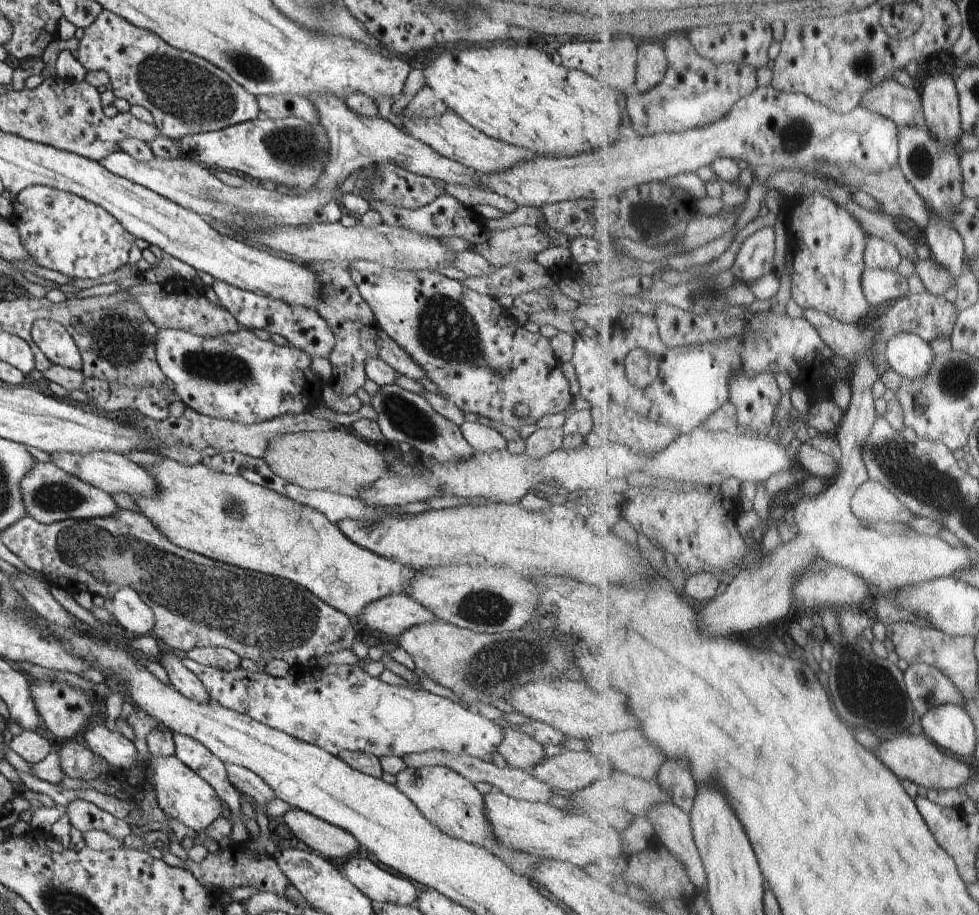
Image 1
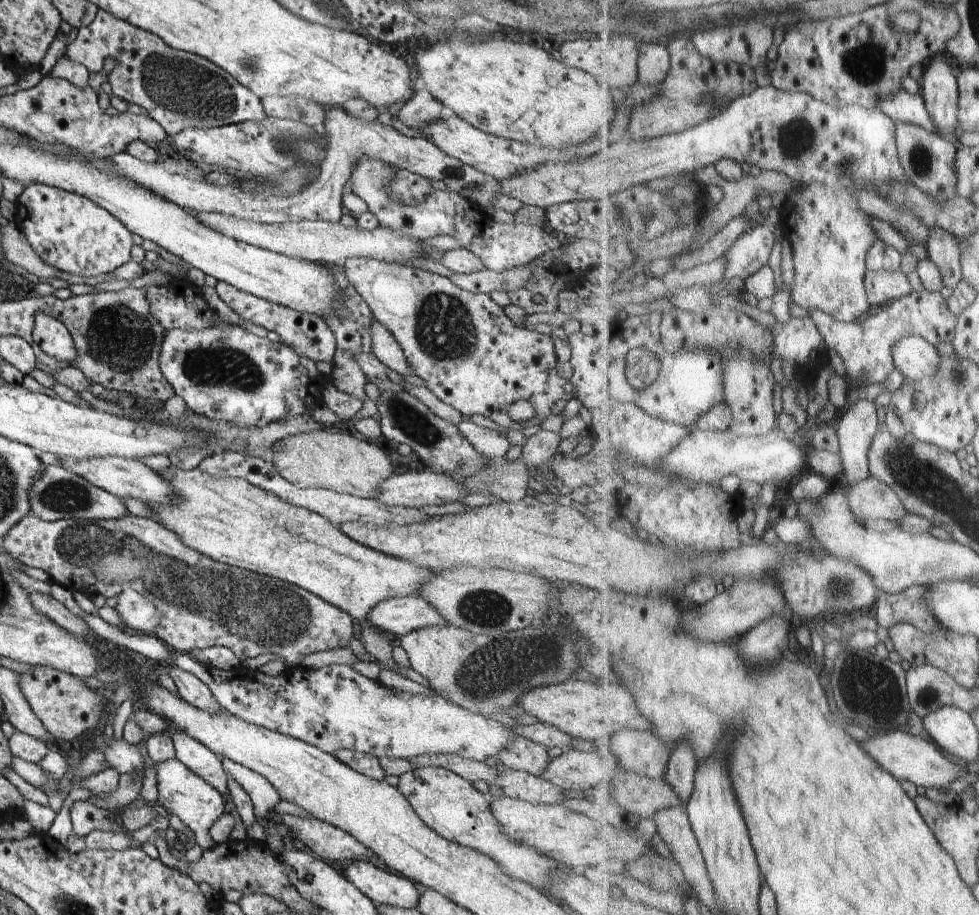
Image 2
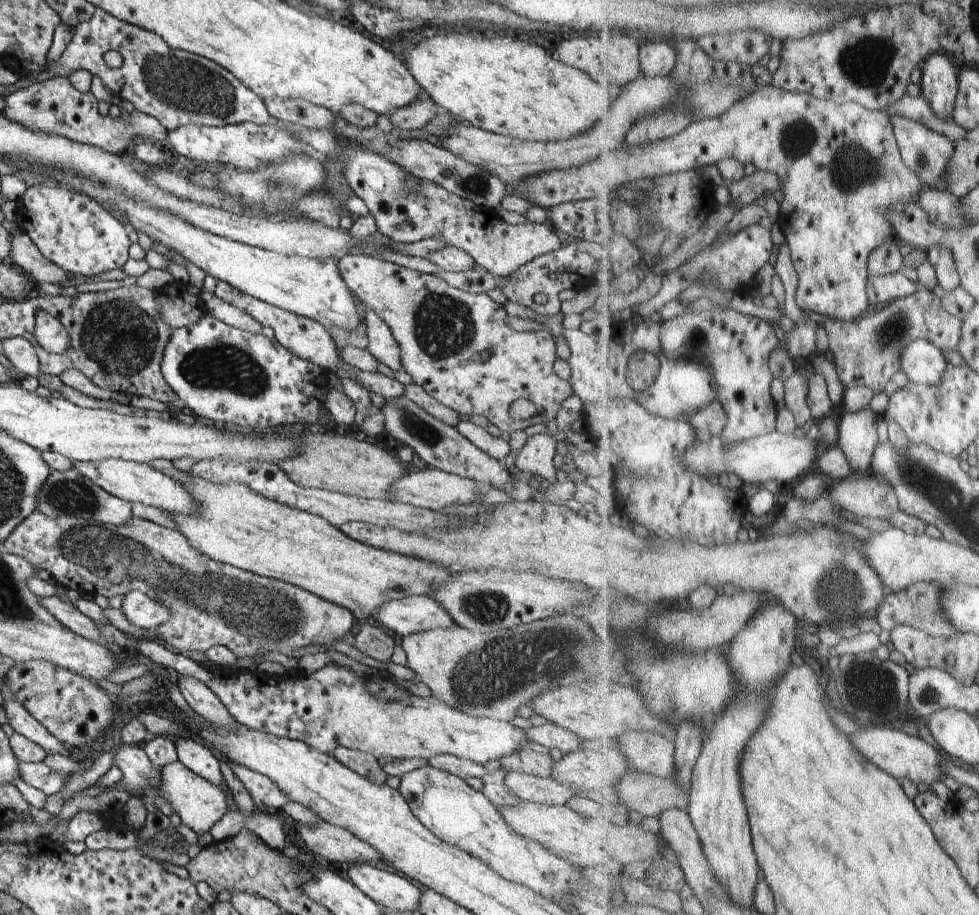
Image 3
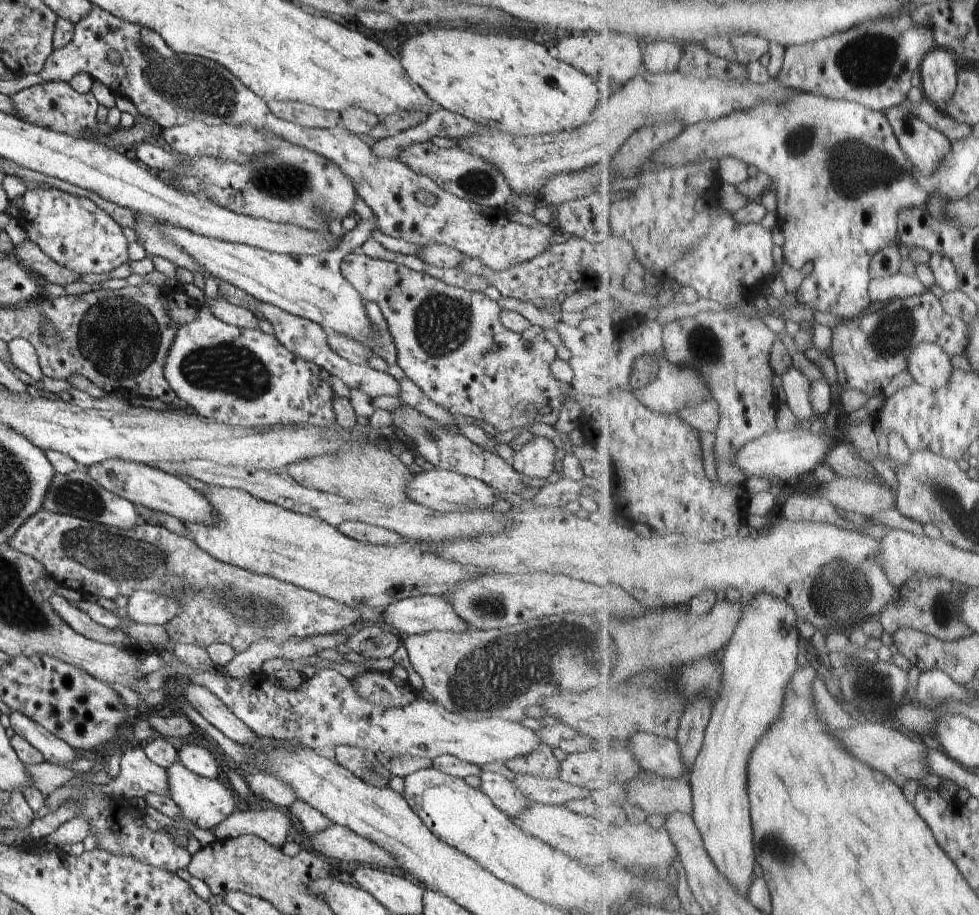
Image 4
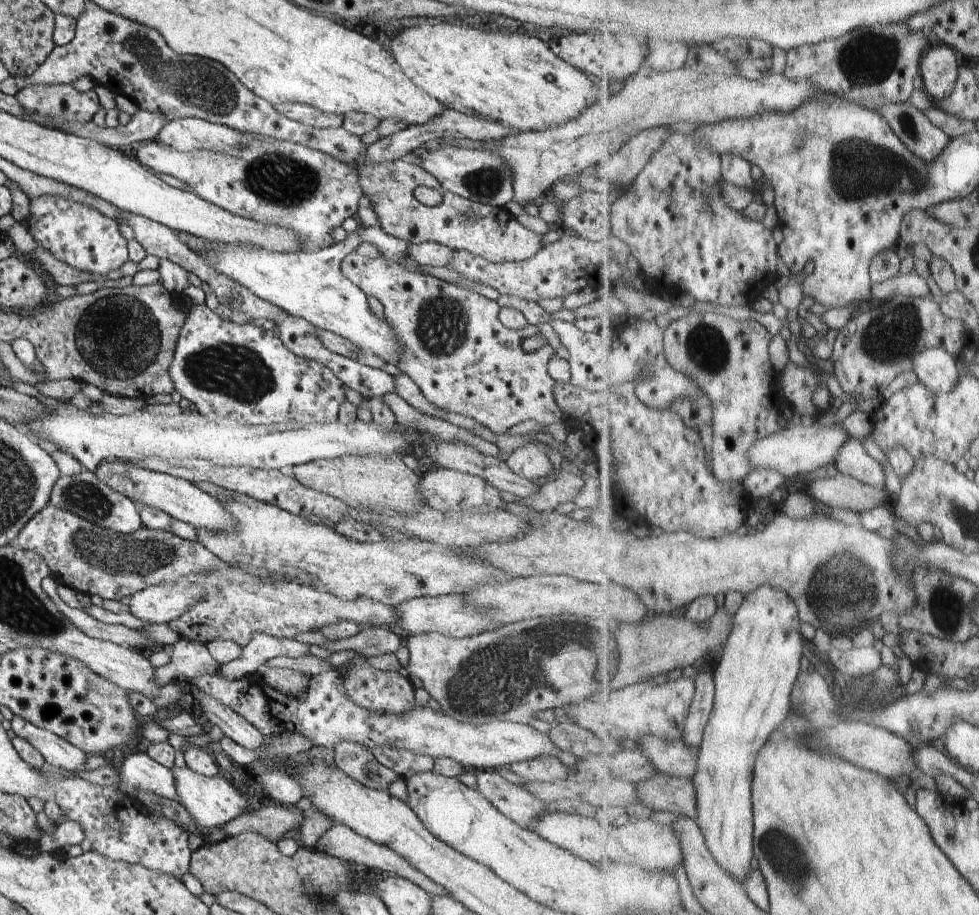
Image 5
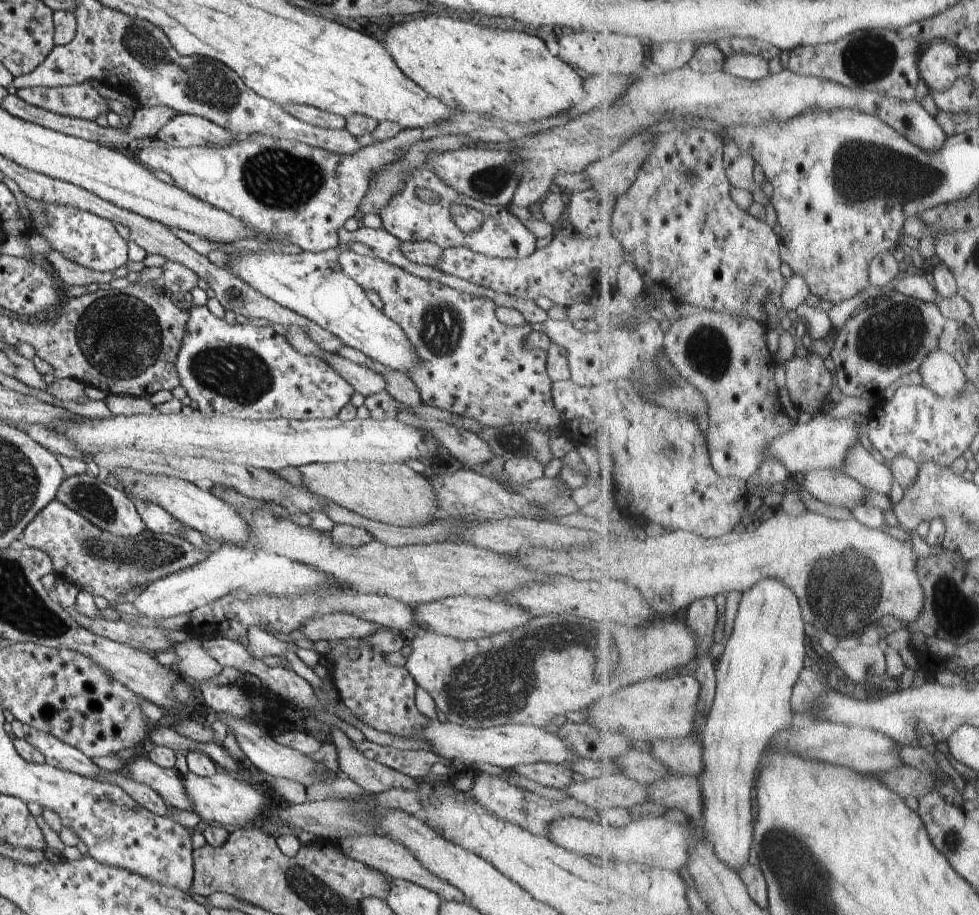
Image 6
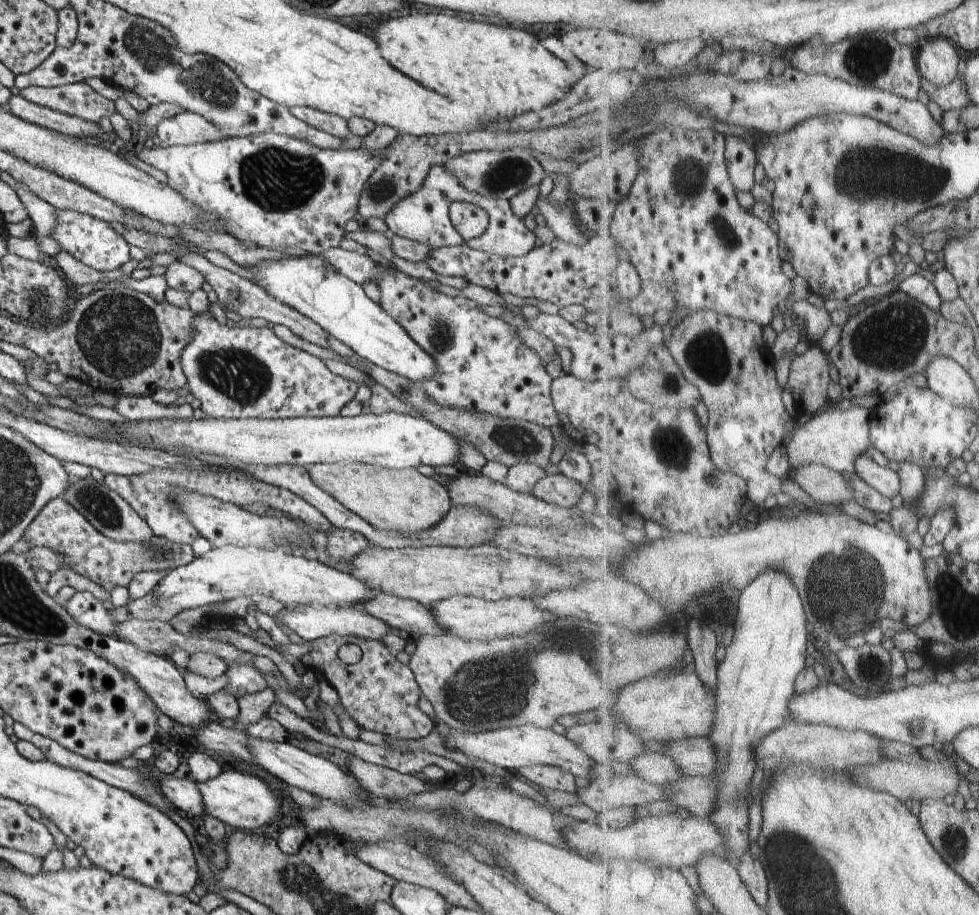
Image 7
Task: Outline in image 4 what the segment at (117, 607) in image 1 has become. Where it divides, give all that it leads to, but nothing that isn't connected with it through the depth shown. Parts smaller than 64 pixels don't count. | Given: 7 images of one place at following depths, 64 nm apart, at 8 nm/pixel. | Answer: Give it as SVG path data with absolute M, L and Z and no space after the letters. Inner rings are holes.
M138 590L128 596L128 604L123 613L136 624L145 625L147 622L165 624L178 614L180 606L182 606L180 602L162 593Z

